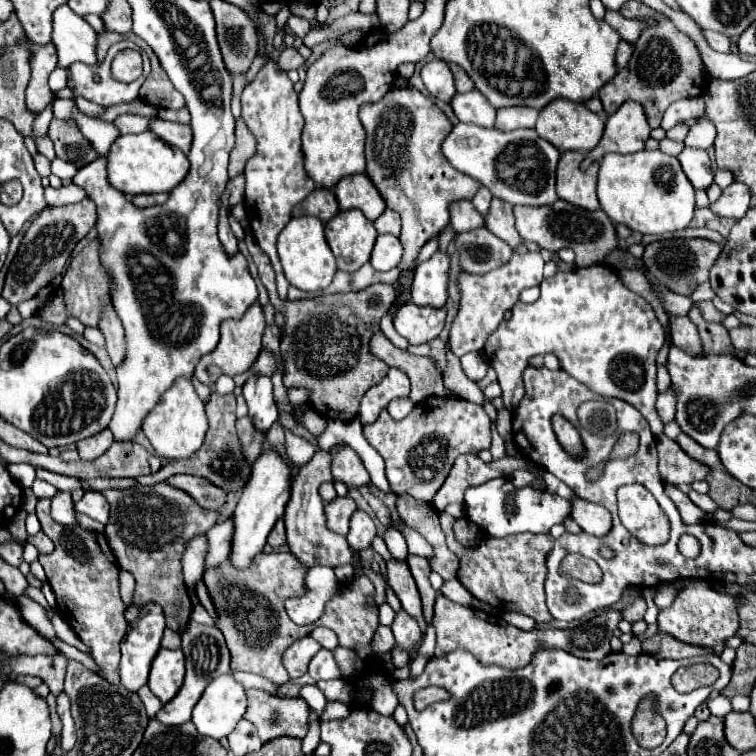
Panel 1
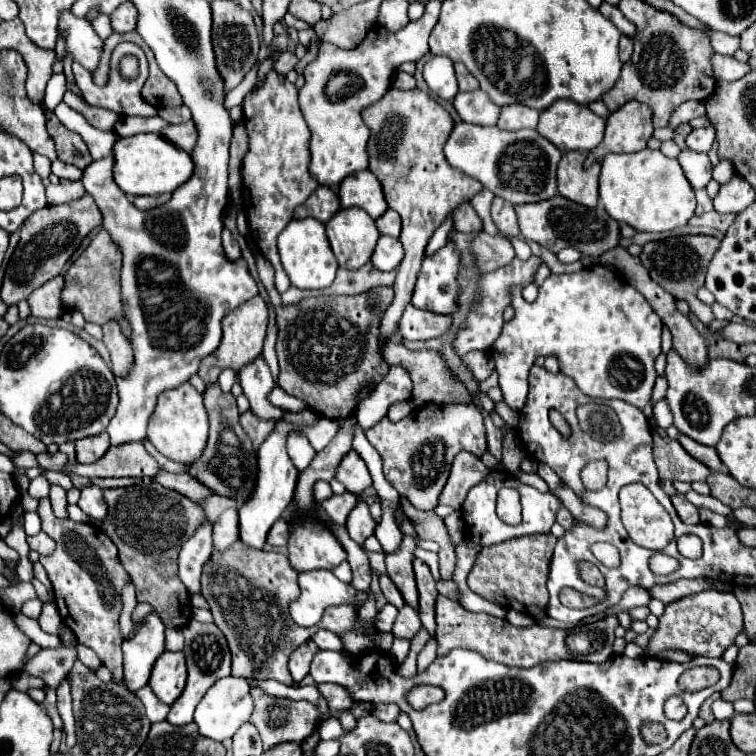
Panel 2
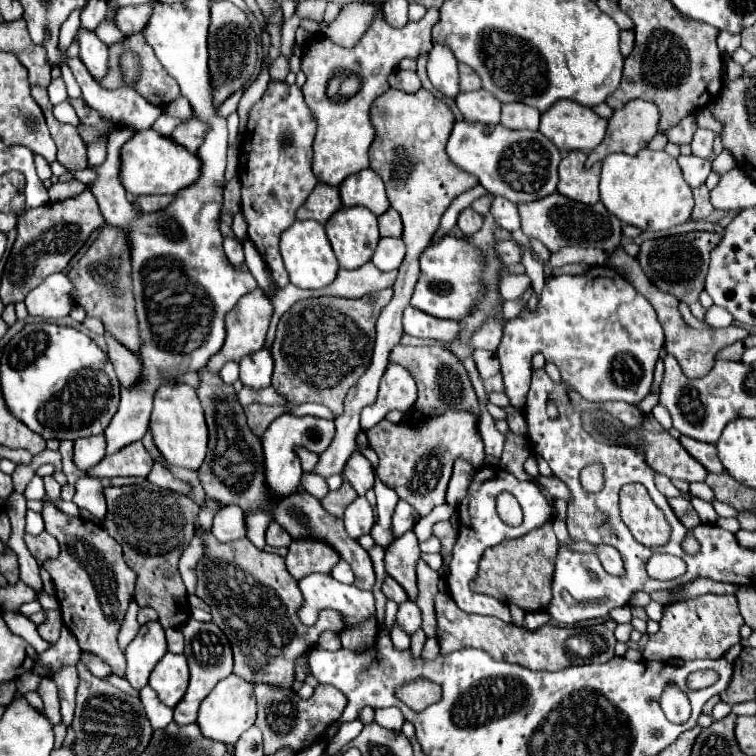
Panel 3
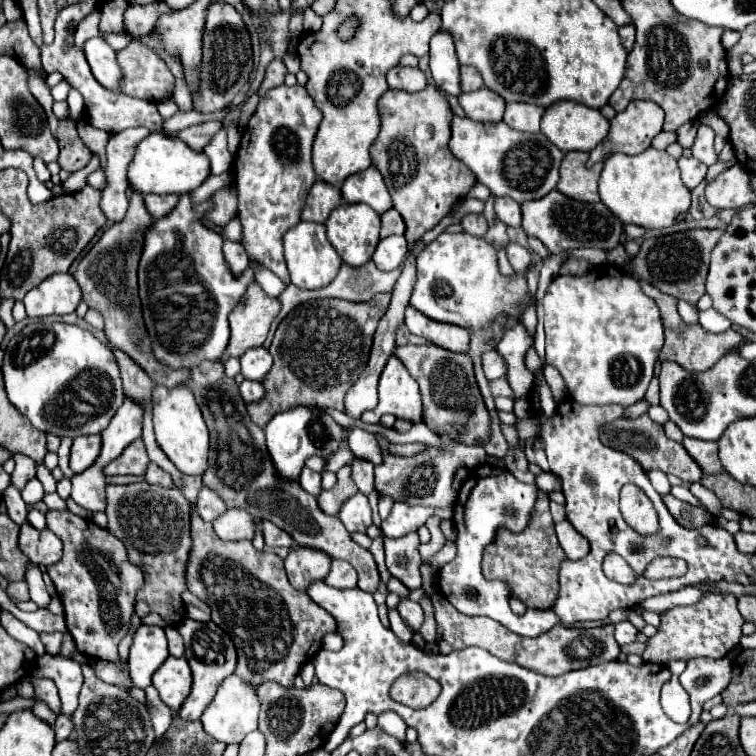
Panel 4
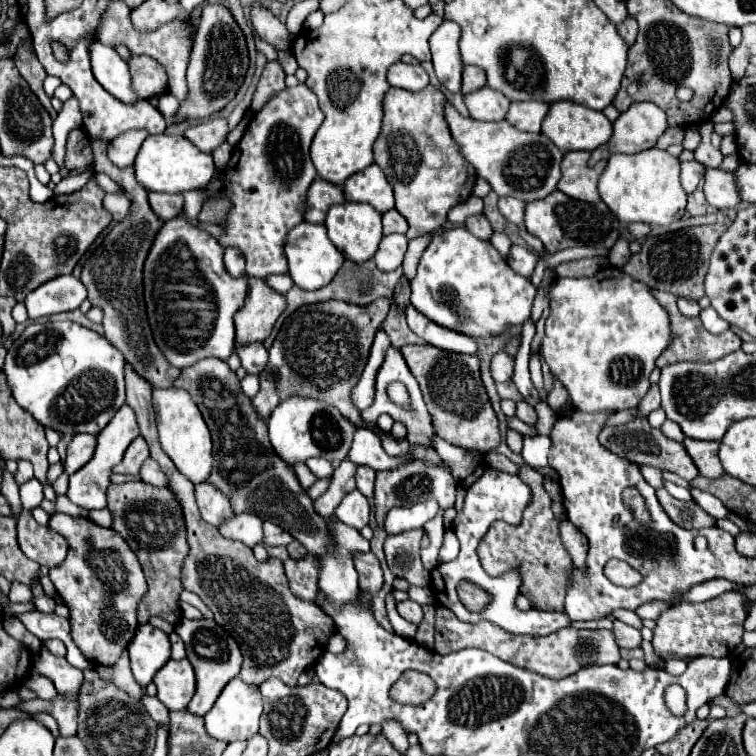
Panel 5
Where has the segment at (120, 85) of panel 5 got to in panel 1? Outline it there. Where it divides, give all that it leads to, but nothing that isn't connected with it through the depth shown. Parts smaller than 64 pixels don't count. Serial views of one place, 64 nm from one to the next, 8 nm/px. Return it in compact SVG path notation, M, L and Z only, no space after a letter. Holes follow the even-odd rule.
M62 4L54 10L52 24L52 42L58 52L58 66L68 68L72 62L96 62L96 32L82 16L78 16L66 4Z

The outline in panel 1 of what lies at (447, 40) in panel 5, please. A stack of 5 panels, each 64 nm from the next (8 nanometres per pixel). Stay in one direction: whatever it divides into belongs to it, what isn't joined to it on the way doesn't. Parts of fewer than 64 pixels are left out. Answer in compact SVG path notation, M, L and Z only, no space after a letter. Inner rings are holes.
M432 60L432 62L424 64L424 70L420 72L420 76L422 76L424 86L428 88L428 92L434 98L438 98L442 102L450 102L452 96L456 94L454 78L452 78L452 72L448 70L446 62Z

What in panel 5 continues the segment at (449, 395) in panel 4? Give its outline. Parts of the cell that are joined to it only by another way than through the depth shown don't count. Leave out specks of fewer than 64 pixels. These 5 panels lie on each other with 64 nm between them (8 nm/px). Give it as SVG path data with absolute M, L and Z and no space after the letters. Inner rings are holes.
M430 344L426 346L402 346L400 348L410 372L420 384L426 408L430 412L434 432L444 438L446 442L478 450L482 454L490 452L500 444L500 432L498 432L498 418L490 406L490 400L486 396L486 390L482 392L482 380L480 380L480 368L478 358L458 352L446 352L440 348L434 348Z

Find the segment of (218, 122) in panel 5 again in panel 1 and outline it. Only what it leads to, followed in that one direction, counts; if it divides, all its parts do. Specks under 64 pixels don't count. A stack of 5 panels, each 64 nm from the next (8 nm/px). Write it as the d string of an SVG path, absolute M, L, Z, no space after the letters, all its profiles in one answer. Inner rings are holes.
M156 118L150 122L150 132L154 132L158 138L162 138L166 144L182 150L184 154L190 152L192 146L192 134L188 124L176 124L176 122L166 122L162 118Z

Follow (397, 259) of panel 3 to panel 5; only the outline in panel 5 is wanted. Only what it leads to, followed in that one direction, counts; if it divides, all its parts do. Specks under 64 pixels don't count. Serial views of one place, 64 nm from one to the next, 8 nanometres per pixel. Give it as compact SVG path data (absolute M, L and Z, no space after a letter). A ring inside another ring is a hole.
M390 234L384 236L378 250L376 250L376 266L384 272L392 272L398 266L402 266L404 254L406 254L406 246L408 246L408 238L402 234Z

